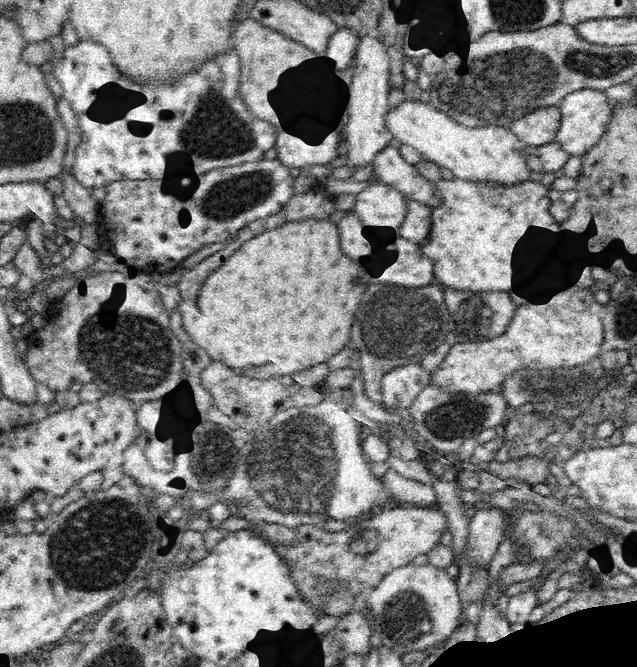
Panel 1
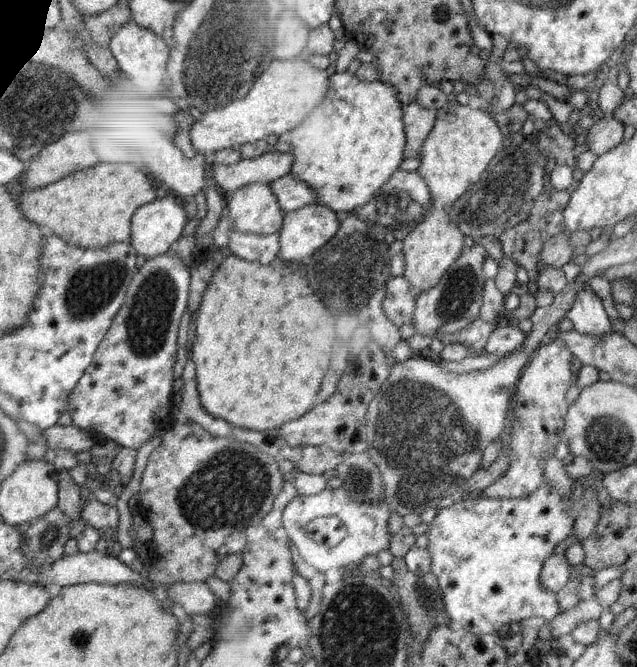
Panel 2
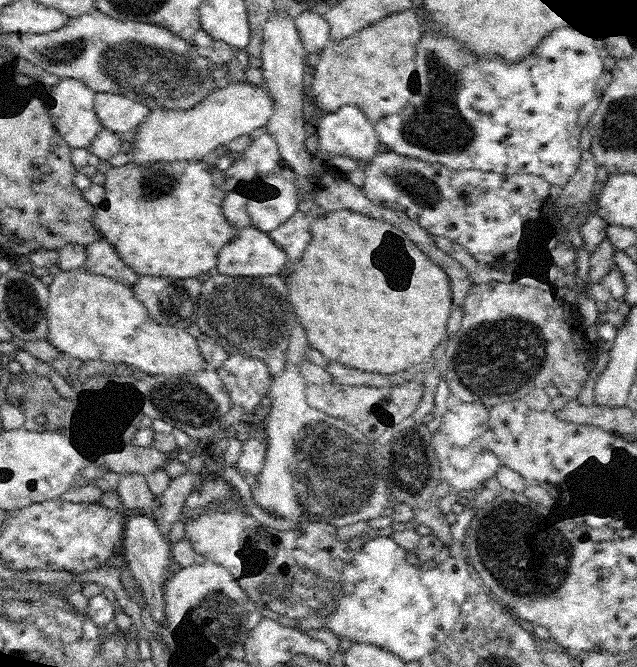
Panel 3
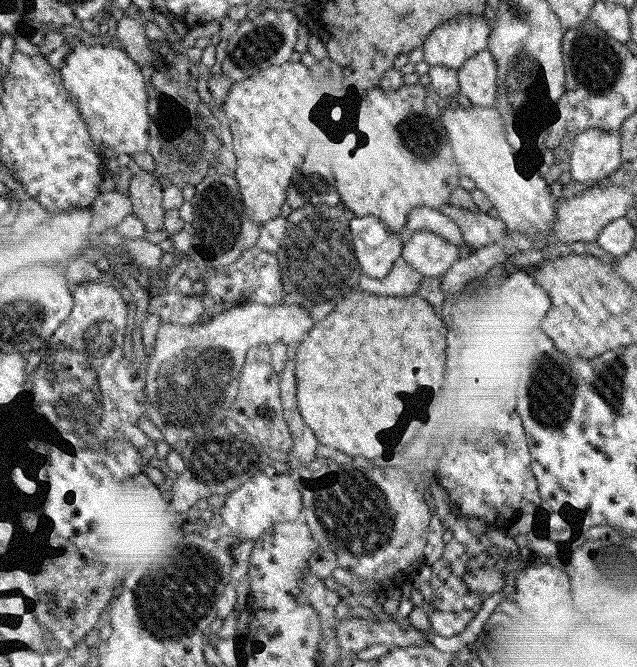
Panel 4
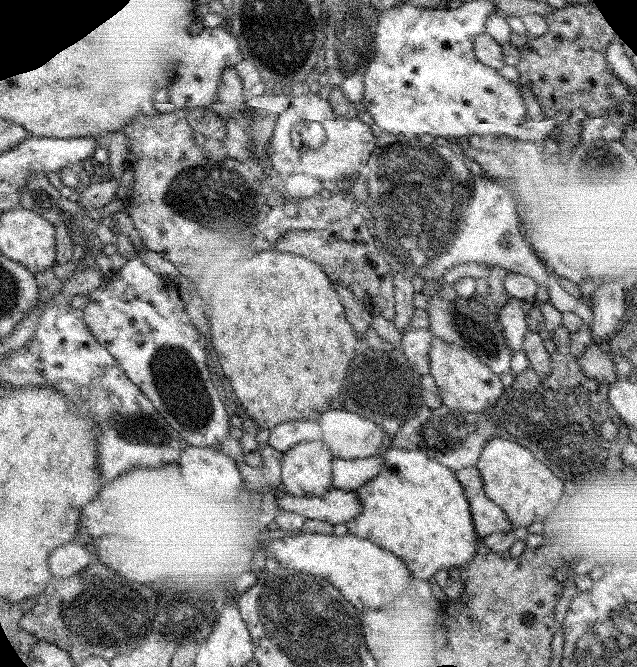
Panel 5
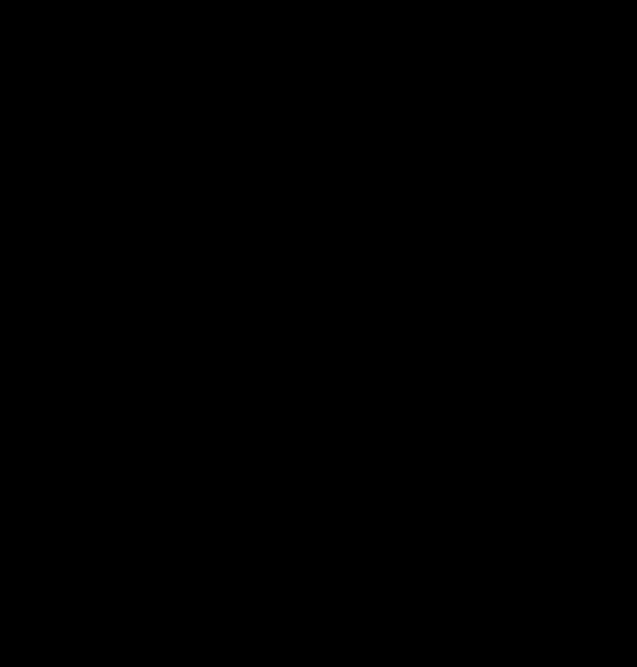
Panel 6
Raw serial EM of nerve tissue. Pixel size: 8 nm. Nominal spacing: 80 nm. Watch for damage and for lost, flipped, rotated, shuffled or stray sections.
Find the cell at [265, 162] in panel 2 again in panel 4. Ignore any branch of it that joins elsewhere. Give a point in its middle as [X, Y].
[479, 229]

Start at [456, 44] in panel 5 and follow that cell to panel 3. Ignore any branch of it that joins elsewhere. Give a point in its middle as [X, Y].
[403, 609]

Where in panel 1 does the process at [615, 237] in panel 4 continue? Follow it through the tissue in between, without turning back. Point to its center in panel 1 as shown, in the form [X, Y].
[340, 48]

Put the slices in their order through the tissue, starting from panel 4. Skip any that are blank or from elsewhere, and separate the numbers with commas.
4, 3, 1, 2, 5

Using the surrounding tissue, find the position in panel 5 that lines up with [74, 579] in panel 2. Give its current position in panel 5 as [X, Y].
[46, 146]

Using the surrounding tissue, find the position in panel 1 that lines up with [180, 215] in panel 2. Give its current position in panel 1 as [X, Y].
[334, 158]

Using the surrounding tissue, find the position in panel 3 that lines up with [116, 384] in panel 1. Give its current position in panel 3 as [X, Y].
[508, 393]

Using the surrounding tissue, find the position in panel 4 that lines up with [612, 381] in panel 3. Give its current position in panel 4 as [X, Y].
[360, 628]

